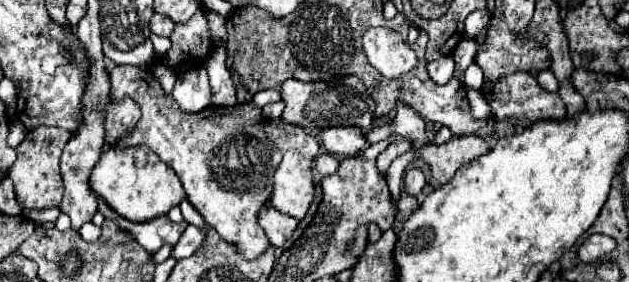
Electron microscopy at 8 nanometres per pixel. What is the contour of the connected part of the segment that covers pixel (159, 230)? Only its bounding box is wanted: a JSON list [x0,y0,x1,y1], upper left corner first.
[98,198,186,252]

